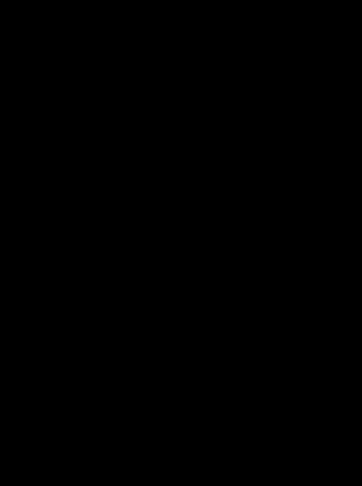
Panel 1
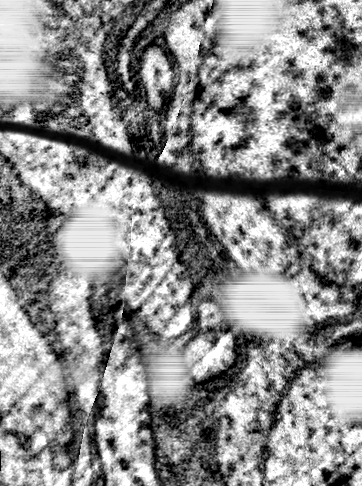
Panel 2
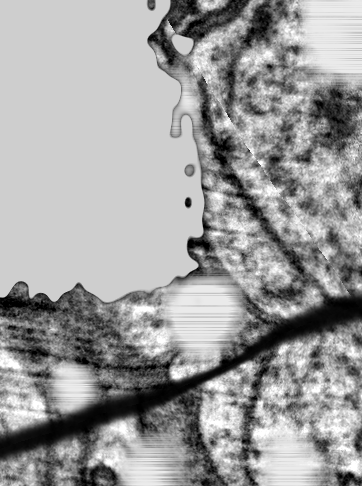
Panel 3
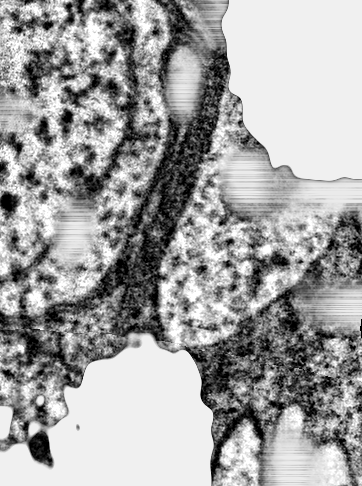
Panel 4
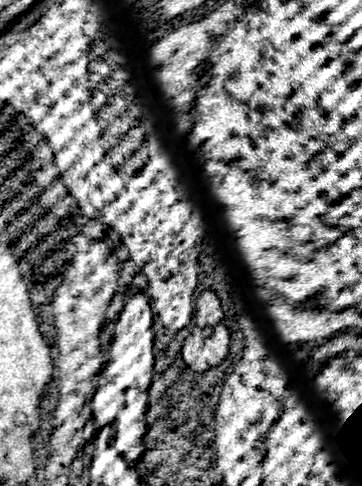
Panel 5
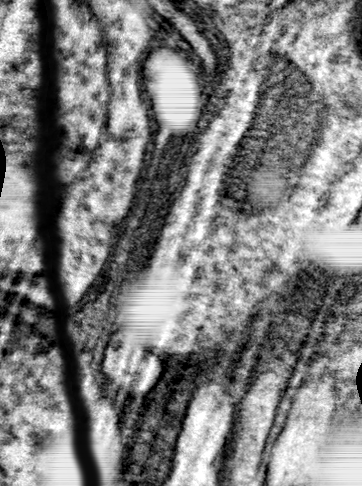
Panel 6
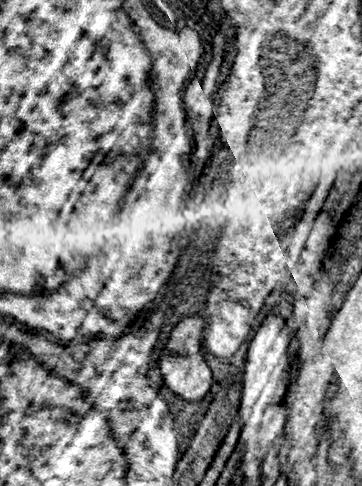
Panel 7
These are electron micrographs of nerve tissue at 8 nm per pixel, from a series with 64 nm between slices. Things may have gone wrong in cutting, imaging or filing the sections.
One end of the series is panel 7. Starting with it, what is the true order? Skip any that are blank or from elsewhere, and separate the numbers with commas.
7, 5, 2, 3, 6, 4

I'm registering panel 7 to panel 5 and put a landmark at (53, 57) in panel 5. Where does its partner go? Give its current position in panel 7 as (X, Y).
(350, 86)

